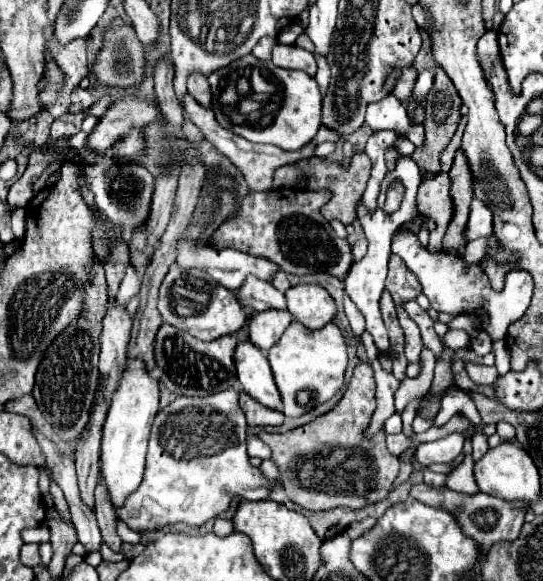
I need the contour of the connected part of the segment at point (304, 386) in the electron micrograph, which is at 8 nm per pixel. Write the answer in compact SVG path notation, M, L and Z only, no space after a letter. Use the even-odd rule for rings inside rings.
M293 321L287 327L281 341L269 351L267 359L271 363L275 383L279 387L281 399L283 399L283 413L287 417L301 417L303 413L311 411L313 407L329 401L343 387L345 369L349 363L347 343L335 323L329 323L323 329L311 331L305 325L301 325L299 321ZM301 391L309 393L307 405L303 405L303 403L299 405L299 401L297 401L297 395Z

